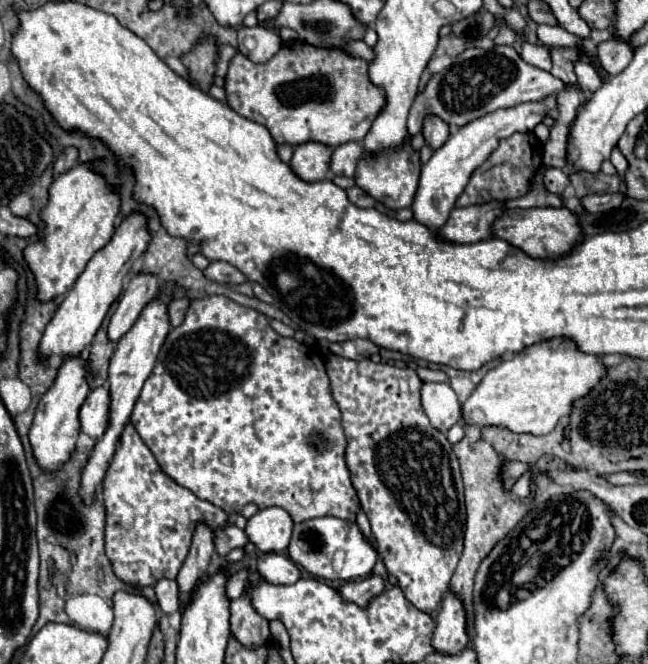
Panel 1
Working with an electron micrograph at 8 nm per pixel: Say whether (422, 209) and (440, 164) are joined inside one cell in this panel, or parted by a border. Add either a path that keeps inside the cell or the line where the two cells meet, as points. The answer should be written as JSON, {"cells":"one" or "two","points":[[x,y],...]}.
{"cells":"one","points":[[429,187]]}

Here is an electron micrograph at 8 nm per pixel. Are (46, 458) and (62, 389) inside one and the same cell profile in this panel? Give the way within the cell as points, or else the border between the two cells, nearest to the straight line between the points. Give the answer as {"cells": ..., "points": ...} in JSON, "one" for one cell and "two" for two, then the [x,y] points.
{"cells":"one","points":[[47,436],[59,408]]}

